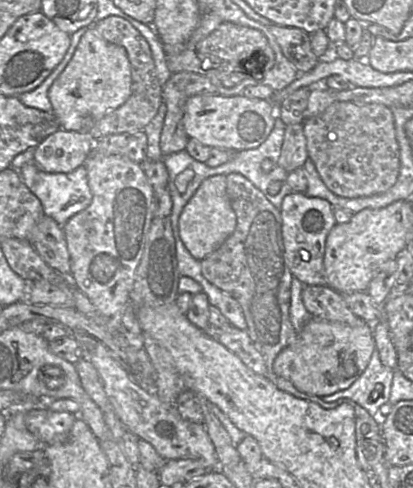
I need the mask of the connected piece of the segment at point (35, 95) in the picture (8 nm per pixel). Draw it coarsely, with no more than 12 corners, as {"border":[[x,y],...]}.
{"border":[[87,31],[71,34],[69,48],[61,62],[35,89],[17,97],[27,107],[53,113],[48,90],[71,60]]}

